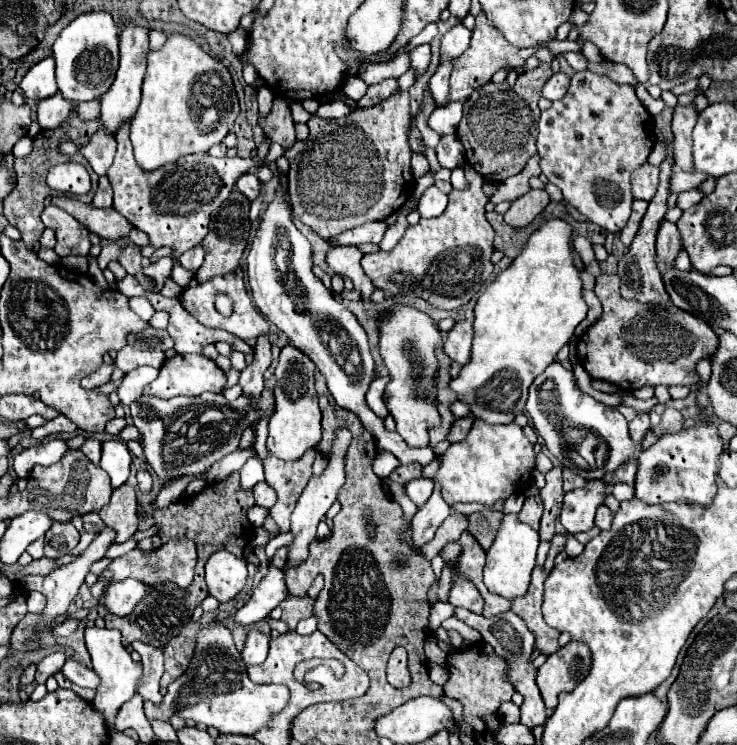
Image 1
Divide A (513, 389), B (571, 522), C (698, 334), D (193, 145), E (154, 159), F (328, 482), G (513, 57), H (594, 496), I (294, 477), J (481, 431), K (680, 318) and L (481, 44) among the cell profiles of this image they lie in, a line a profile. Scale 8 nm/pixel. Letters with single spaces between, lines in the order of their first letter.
A
B H
C K
D E
F
G L
I
J

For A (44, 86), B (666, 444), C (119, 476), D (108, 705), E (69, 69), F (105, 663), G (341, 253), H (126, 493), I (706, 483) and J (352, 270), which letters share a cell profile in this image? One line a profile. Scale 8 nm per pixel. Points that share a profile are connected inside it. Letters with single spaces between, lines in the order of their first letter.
A
B I
C
D F
E
G J
H

